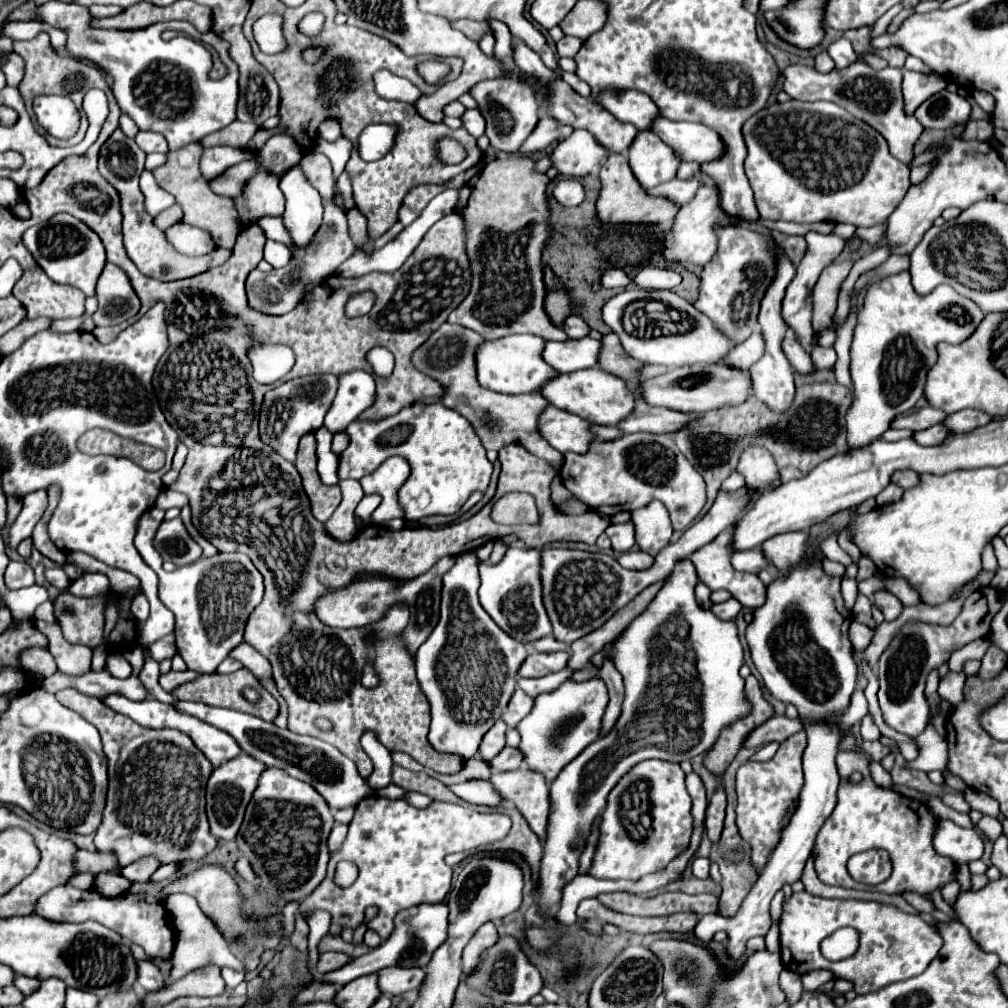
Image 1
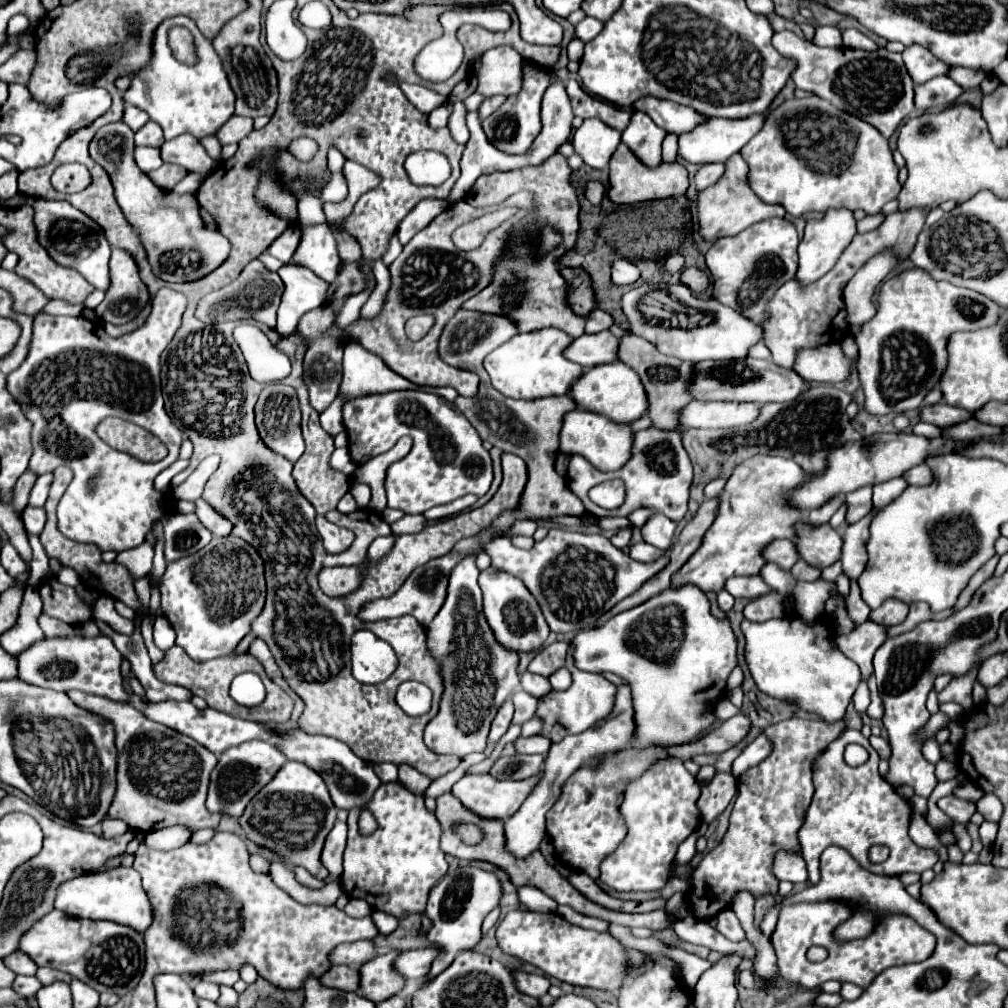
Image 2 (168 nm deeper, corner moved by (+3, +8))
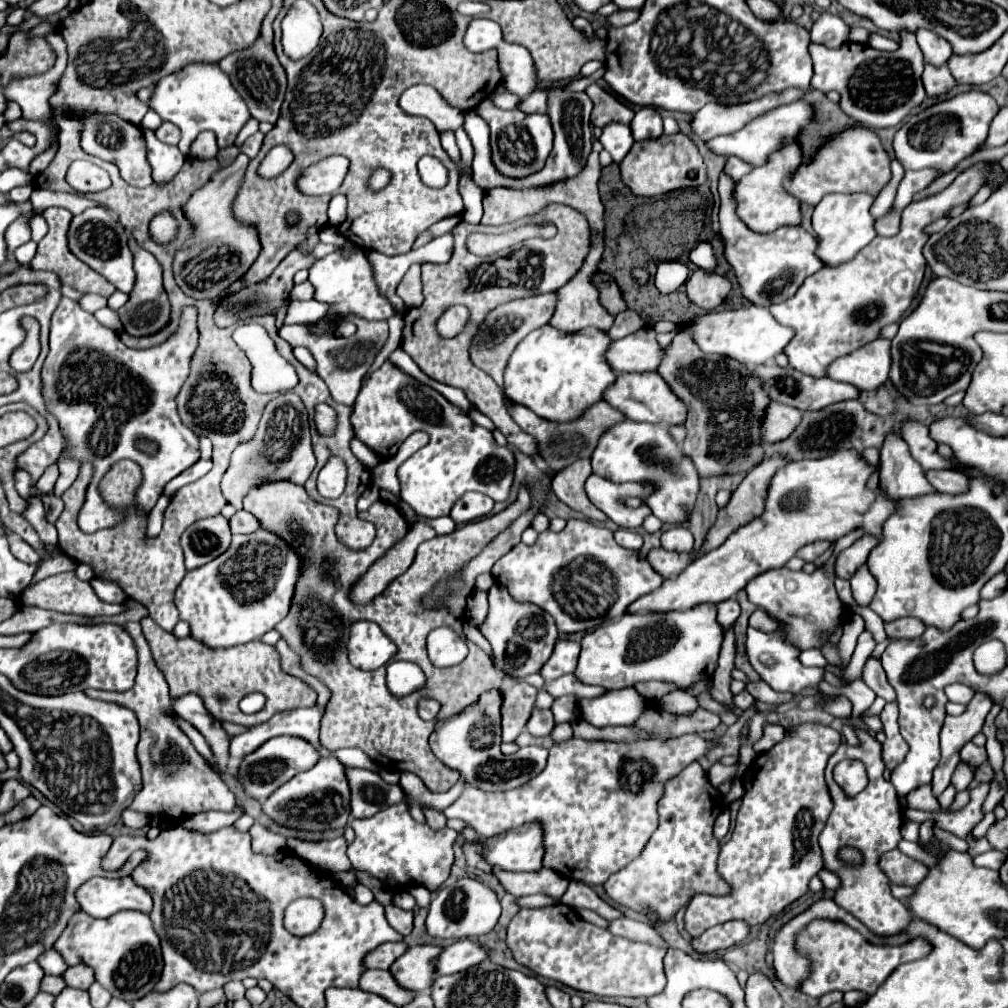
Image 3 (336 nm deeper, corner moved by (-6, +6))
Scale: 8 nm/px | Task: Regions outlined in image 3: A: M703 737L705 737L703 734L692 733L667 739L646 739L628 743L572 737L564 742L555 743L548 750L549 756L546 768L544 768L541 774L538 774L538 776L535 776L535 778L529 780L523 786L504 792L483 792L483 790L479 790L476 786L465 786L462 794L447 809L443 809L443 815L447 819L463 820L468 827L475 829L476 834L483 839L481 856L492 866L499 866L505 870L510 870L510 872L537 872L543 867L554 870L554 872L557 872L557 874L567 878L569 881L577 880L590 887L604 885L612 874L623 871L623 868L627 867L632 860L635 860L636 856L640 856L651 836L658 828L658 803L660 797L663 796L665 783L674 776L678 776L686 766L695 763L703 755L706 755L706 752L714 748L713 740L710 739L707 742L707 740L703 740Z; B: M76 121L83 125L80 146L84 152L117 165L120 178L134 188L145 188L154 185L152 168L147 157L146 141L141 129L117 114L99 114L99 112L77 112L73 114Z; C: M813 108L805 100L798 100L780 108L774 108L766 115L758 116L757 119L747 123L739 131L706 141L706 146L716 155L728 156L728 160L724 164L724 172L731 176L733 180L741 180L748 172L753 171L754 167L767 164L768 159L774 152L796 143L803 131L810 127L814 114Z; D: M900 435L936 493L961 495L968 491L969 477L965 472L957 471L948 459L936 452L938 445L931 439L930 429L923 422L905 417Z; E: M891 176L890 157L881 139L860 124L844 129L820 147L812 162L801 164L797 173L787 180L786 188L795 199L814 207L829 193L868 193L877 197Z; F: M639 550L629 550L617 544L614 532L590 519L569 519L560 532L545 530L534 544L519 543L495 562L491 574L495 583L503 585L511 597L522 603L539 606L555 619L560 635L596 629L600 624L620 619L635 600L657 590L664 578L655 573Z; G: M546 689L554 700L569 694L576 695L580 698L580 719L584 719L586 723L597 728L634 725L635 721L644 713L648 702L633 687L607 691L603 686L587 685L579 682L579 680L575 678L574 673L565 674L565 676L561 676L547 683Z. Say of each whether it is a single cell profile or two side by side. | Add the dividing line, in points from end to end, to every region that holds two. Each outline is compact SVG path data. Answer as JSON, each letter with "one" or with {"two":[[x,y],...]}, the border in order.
{"A":{"two":[[483,840],[506,829],[535,822],[542,829],[542,866]]},"B":"one","C":{"two":[[728,157],[730,155],[737,155],[754,166]]},"D":{"two":[[954,467],[931,468],[925,471]]},"E":"one","F":"one","G":{"two":[[607,691],[594,698],[580,699]]}}

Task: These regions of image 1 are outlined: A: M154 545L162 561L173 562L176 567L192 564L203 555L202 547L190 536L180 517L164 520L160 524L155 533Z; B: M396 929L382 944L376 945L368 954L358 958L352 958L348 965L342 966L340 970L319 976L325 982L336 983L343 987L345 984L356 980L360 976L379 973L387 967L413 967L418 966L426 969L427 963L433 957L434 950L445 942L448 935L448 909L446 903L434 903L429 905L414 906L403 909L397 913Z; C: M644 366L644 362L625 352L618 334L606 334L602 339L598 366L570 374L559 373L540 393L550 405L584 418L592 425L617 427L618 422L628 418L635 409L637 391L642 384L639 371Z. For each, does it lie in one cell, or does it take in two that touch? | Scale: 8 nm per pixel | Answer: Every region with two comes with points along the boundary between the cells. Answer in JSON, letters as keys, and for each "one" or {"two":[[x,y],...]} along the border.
{"A":"one","B":"one","C":{"two":[[597,366],[624,379],[636,392]]}}

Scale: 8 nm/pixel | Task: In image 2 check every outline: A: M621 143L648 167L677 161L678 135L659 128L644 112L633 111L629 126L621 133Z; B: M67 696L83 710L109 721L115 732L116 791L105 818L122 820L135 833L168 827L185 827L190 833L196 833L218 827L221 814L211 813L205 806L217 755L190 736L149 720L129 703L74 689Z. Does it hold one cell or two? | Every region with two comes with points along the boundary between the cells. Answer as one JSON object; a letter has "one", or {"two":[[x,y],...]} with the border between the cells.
{"A":{"two":[[667,132],[661,140],[660,156],[663,161]]},"B":"one"}

